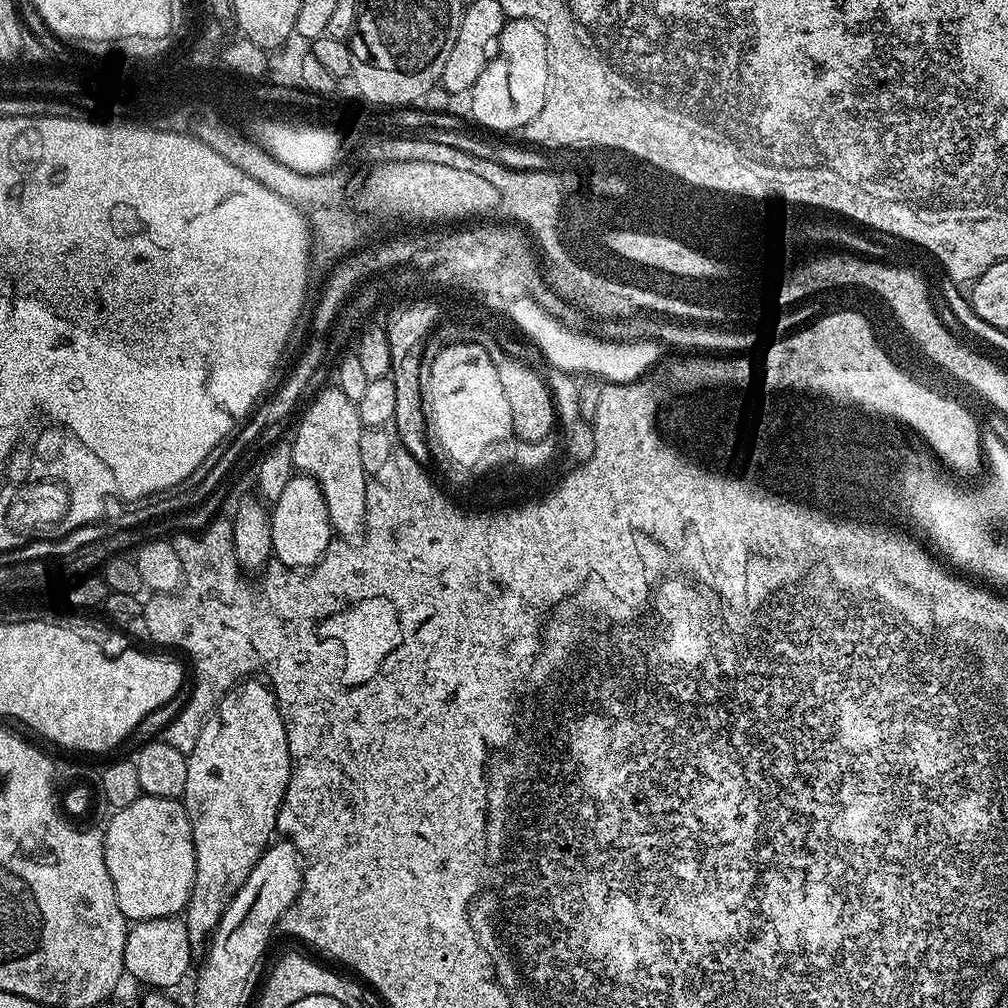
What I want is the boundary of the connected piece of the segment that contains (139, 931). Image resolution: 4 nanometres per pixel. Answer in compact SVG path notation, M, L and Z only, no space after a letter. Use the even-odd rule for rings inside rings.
M180 916L137 920L128 930L124 951L124 971L129 977L133 976L138 983L148 984L144 986L149 989L172 990L168 988L182 983L184 975L188 971L189 973L193 971L192 955L194 949Z

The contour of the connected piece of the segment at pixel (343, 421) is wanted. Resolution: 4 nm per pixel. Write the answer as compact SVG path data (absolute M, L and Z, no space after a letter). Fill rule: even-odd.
M321 387L303 405L304 413L296 424L296 433L290 436L293 469L314 477L318 482L326 498L326 510L332 519L333 529L344 538L359 537L365 531L368 518L370 476L364 471L358 451L362 425L356 406L357 401L346 398L340 388Z

